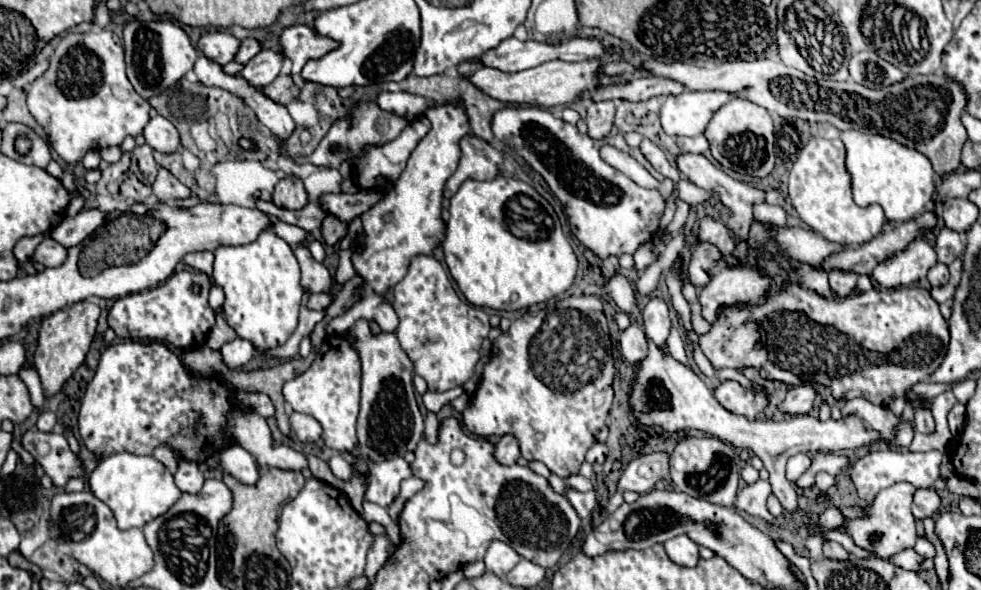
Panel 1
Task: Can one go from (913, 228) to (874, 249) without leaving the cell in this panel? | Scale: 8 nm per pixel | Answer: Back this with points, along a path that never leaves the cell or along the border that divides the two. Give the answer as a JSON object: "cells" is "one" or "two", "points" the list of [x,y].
{"cells":"one","points":[[895,244]]}

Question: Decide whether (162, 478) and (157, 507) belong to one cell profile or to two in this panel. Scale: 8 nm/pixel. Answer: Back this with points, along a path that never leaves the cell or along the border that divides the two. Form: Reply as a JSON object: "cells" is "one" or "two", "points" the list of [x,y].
{"cells":"one","points":[[148,490]]}

